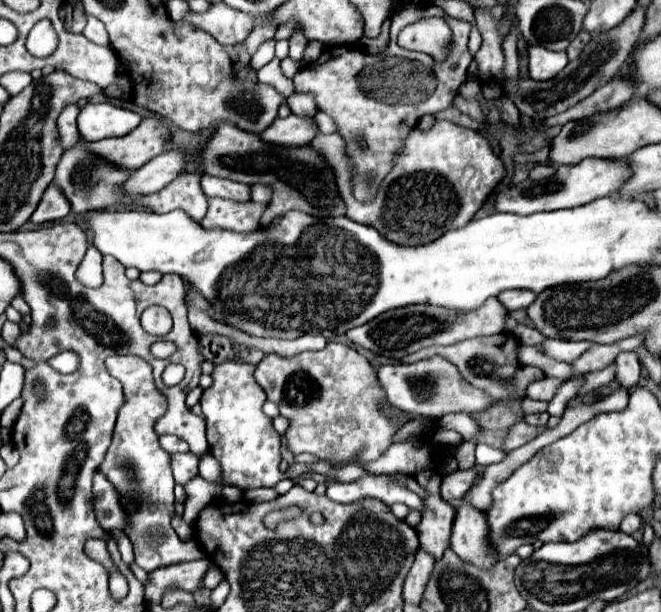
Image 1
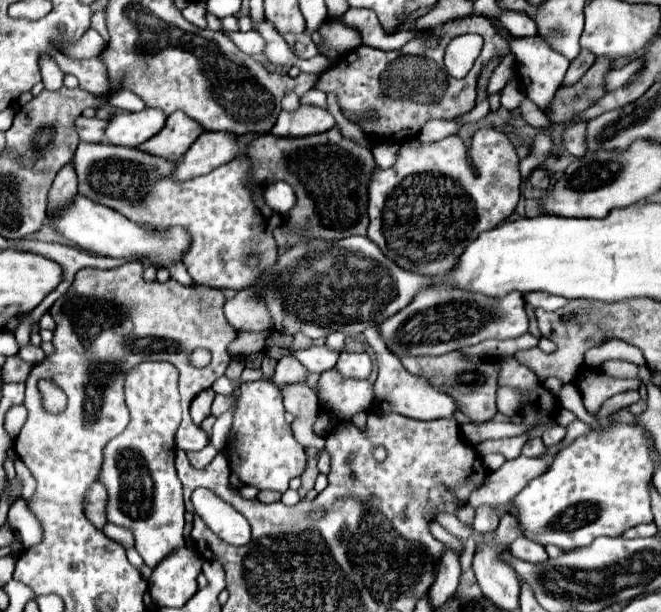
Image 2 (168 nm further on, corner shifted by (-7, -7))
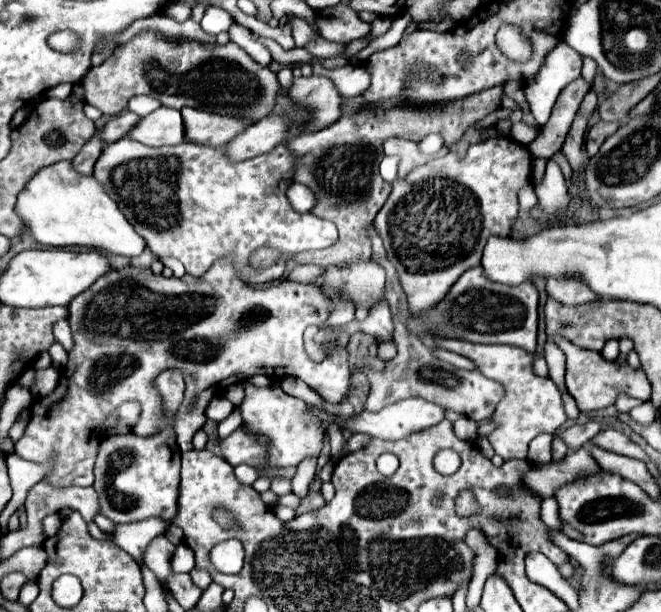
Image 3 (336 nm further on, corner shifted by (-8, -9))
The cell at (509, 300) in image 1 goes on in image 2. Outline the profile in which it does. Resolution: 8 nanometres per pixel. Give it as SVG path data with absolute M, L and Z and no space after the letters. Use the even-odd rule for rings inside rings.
M530 292L524 296L524 302L532 308L542 308L542 310L558 310L562 308L568 300L562 296L550 296L546 292Z

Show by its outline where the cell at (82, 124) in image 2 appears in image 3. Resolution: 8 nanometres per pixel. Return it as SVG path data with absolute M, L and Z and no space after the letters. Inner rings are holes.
M123 110L119 116L111 118L107 122L107 126L99 132L99 136L105 140L105 142L117 142L119 138L127 136L129 130L133 130L133 126L141 120L141 116L137 116L135 112L129 112L129 110Z

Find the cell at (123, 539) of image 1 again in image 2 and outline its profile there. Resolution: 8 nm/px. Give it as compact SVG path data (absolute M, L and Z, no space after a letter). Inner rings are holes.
M106 524L106 528L104 528L102 532L104 532L108 538L120 542L122 546L130 546L130 544L134 544L132 532L126 530L126 528L120 528L120 526L116 526L116 524Z

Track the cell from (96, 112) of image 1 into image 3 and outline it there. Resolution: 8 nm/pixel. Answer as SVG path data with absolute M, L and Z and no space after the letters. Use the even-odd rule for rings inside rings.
M163 106L151 112L149 116L141 118L141 122L131 130L129 136L145 146L181 144L185 140L185 126L181 112Z

